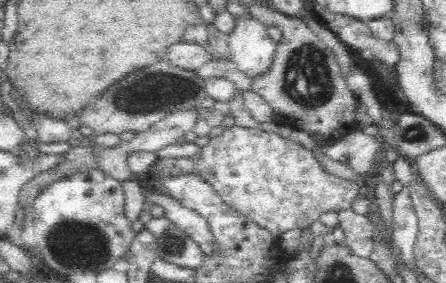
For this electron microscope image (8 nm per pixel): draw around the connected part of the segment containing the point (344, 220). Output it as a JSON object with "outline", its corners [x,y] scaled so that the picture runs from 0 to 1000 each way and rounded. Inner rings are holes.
{"outline":[[[787,735],[758,753],[758,799],[774,820],[769,862],[794,901],[830,912],[839,887],[839,799],[818,760],[796,753]]]}

